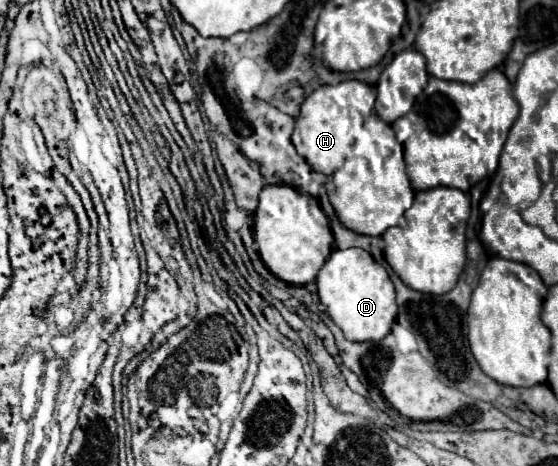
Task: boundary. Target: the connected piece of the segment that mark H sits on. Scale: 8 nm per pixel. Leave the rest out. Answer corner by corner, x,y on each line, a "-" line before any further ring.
345,80
335,86
319,86
313,94
305,98
301,104
301,114
295,120
292,143
299,156
307,160
307,164
321,174
333,174
343,166
347,150
361,136
356,136
357,126
362,126
365,118
371,114
375,102
373,86
359,80

